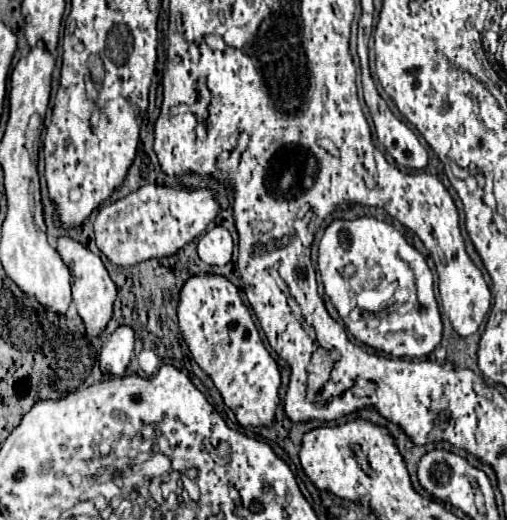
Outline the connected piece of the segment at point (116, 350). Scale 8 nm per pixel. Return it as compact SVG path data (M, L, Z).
M120 326L102 346L102 352L98 356L102 372L122 376L132 360L132 354L134 354L134 332L128 326Z

